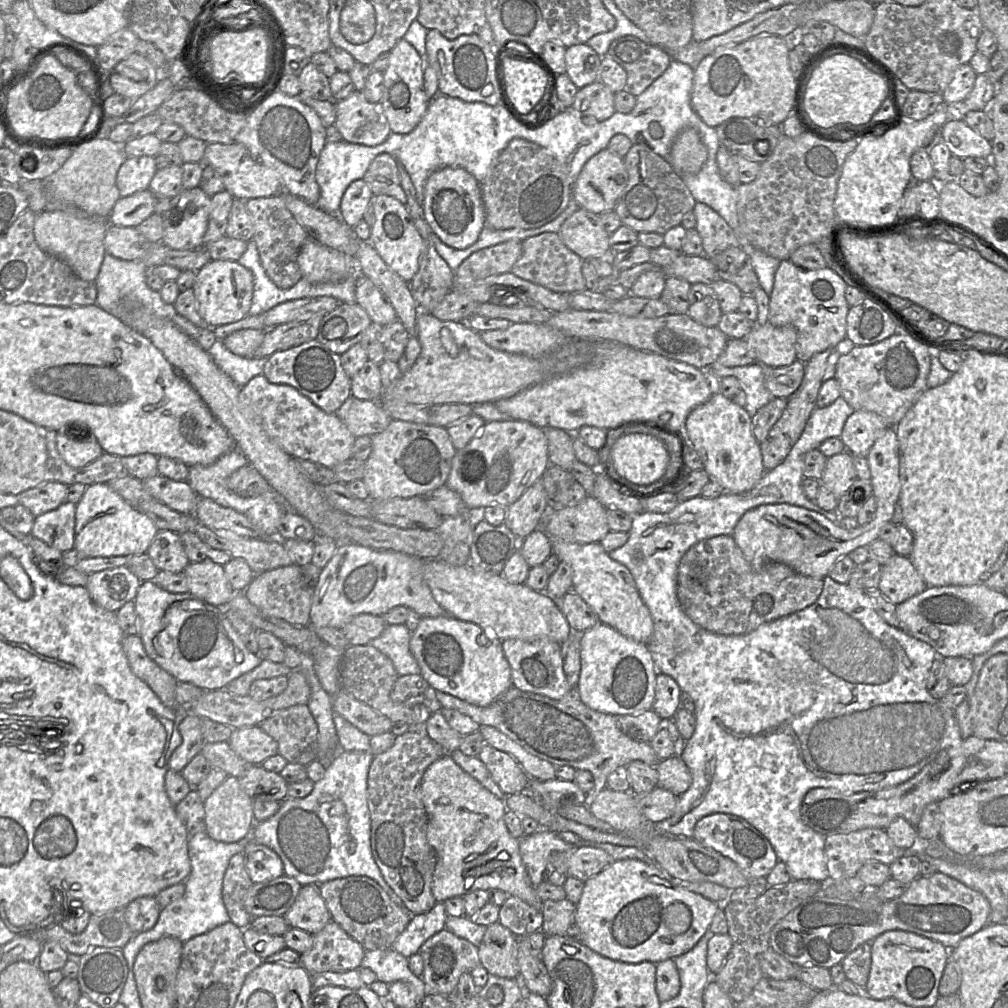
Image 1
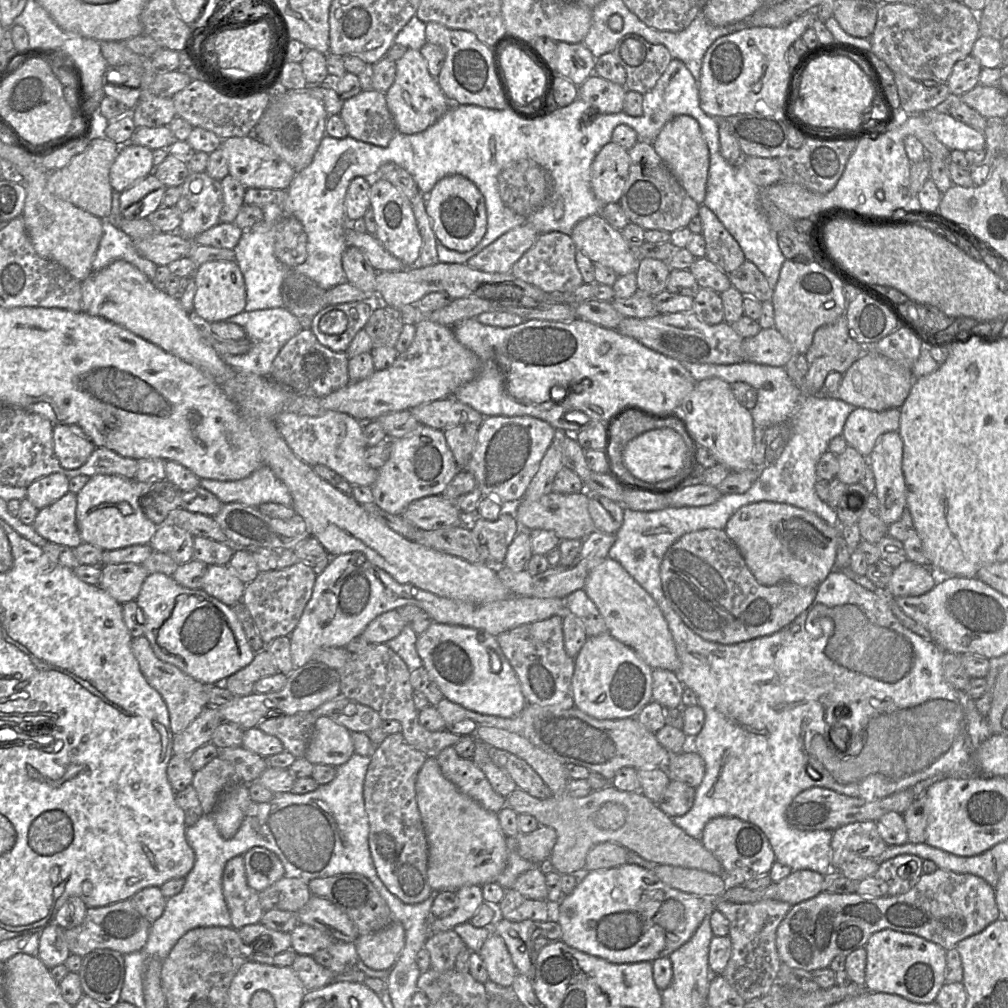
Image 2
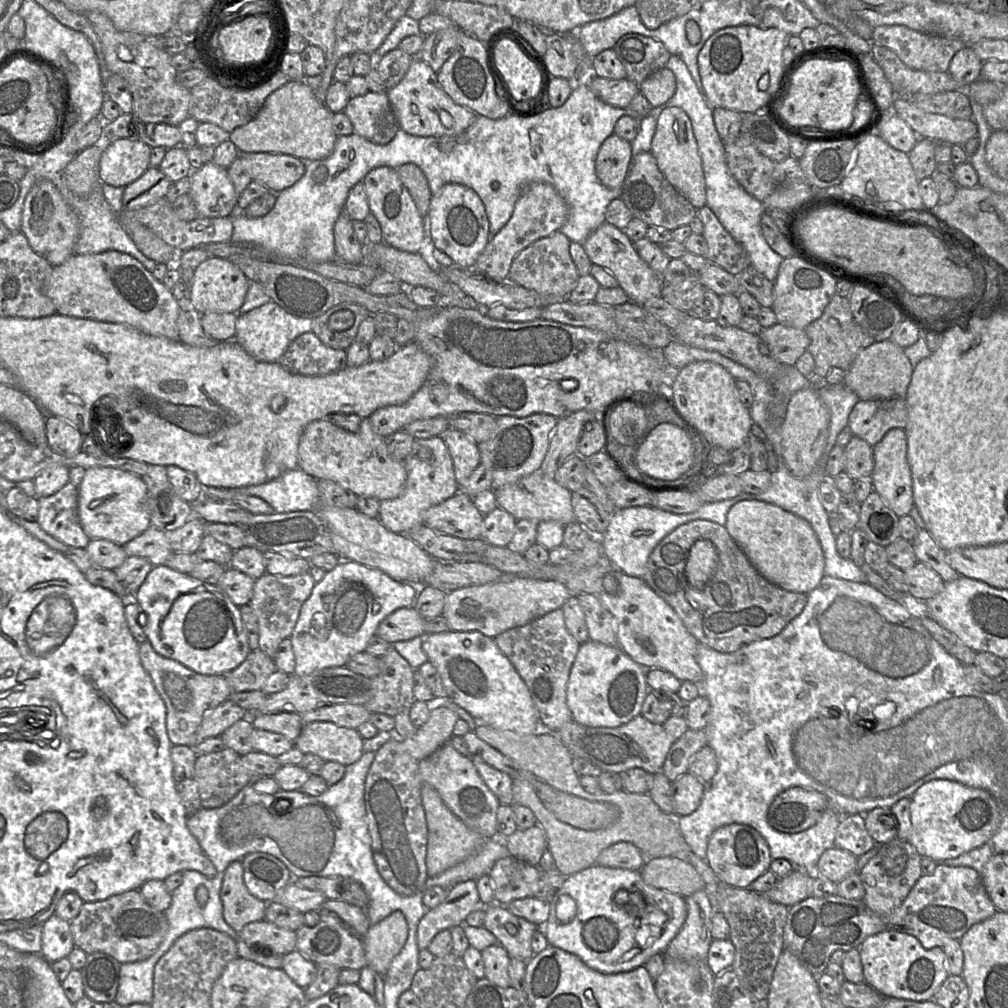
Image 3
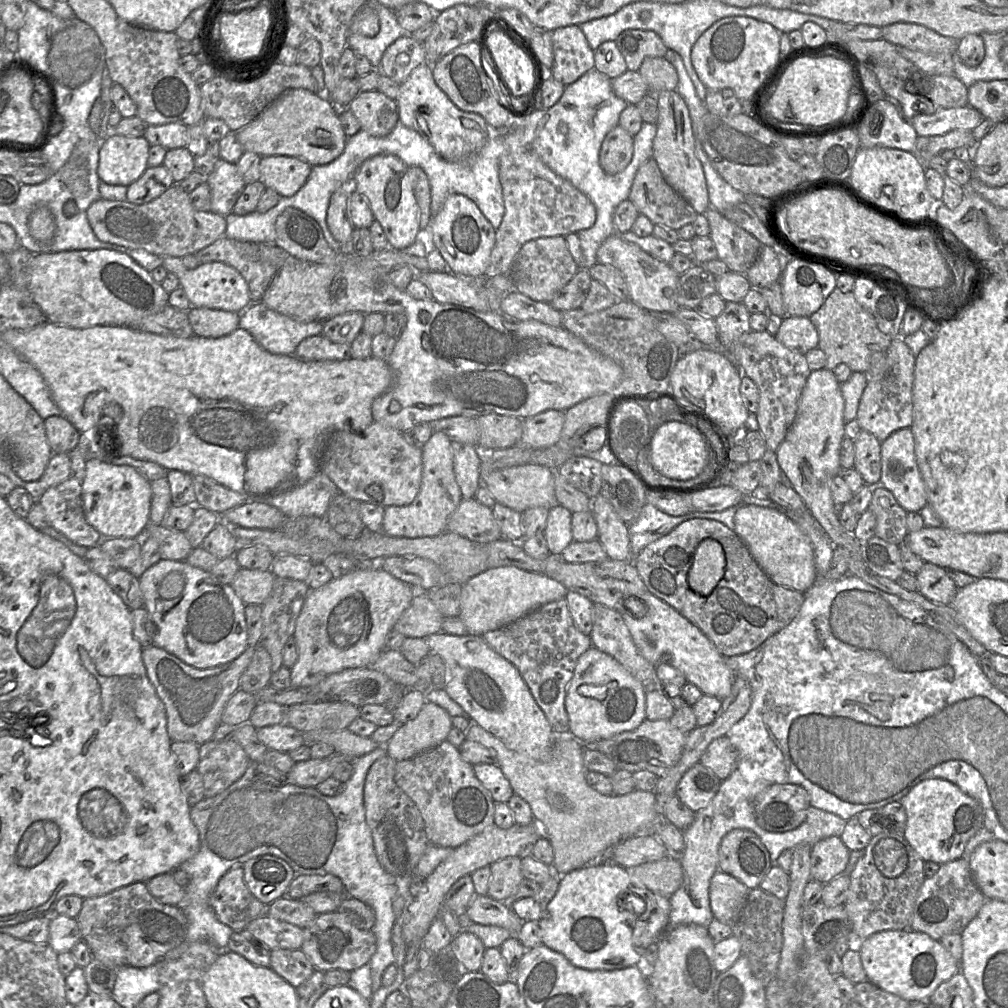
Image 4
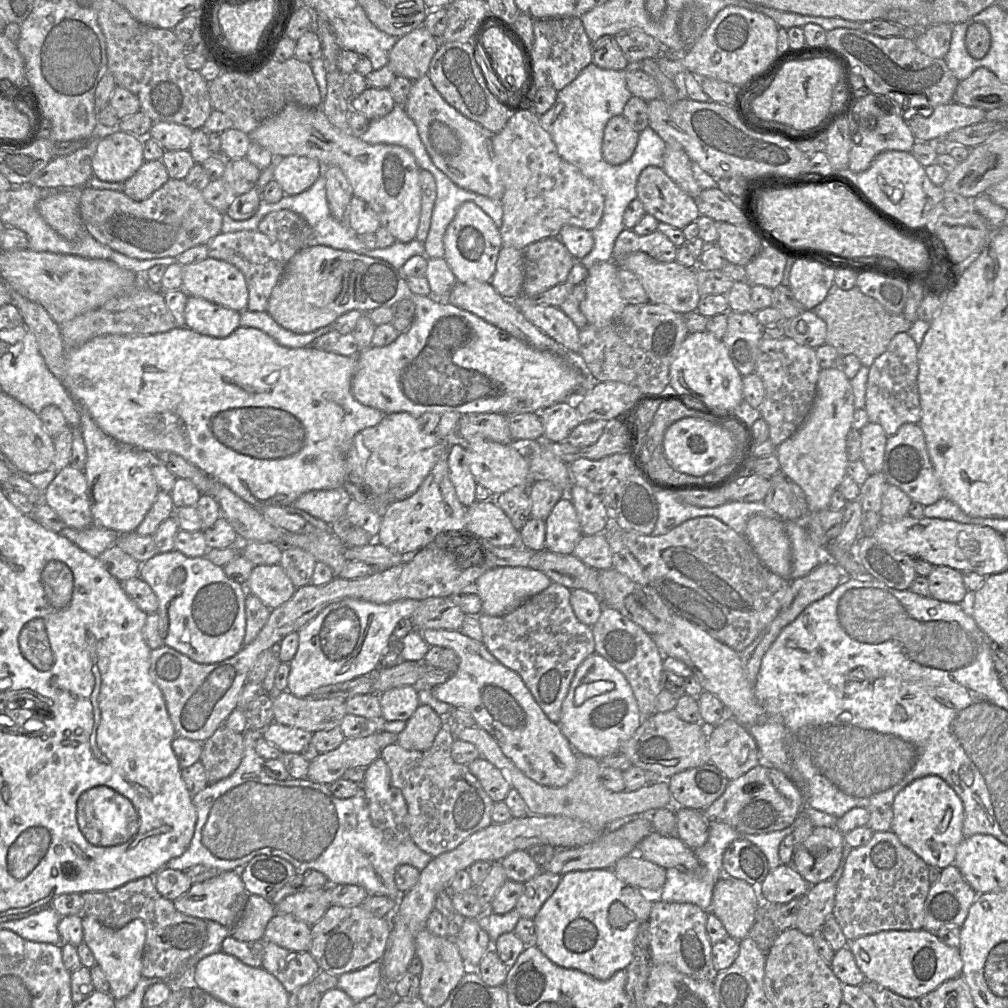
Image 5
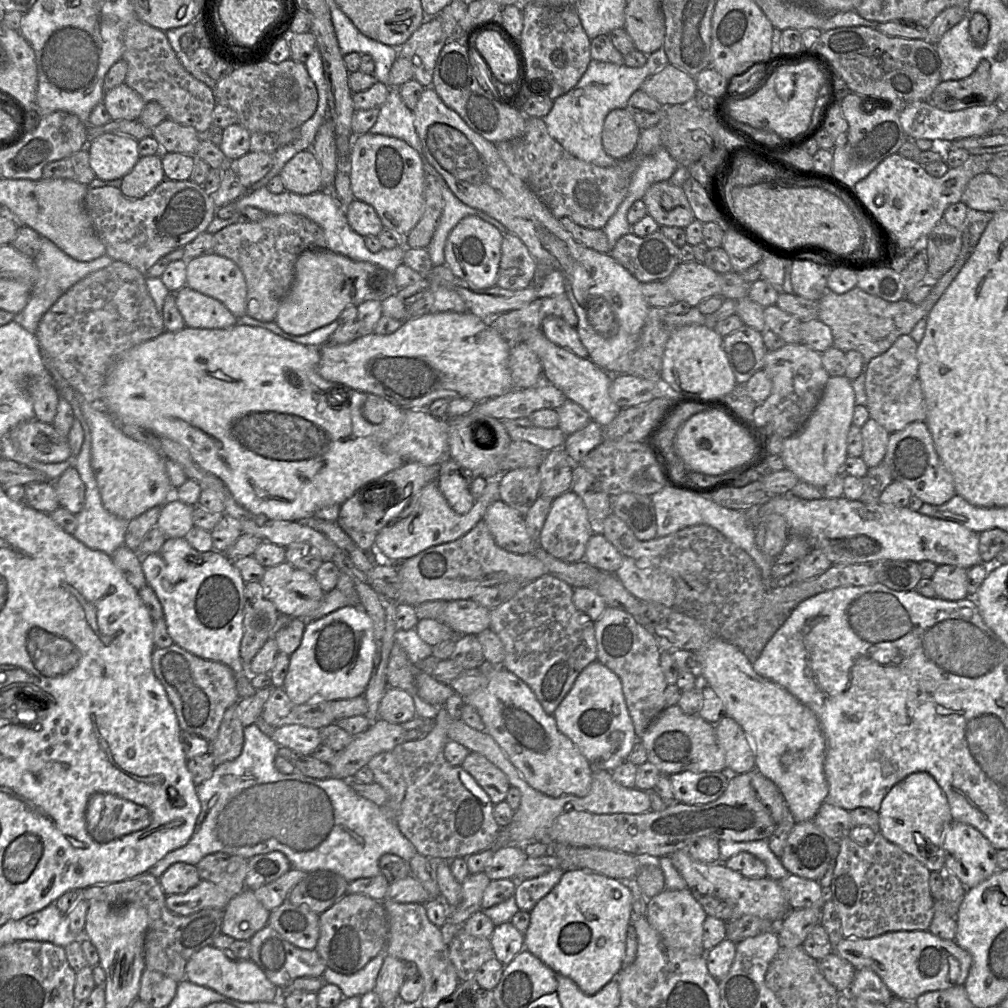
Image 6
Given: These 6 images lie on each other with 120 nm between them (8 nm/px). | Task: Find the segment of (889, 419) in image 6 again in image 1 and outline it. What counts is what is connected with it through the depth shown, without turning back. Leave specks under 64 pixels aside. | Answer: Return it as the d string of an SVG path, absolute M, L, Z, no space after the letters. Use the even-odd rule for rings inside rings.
M854 411L846 420L840 439L851 455L867 457L875 441L891 427L880 415Z

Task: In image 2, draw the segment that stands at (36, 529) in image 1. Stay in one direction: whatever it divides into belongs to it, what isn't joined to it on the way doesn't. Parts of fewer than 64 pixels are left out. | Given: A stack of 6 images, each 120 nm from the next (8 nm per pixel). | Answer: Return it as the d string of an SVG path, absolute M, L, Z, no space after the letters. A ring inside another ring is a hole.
M69 491L51 505L40 509L32 527L49 542L75 548L83 543L76 522L76 505L77 495Z

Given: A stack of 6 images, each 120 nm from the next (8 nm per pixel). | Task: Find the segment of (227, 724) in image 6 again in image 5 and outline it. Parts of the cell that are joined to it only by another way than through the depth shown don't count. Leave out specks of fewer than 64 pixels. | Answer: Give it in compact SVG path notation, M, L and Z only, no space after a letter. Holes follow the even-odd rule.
M221 725L214 734L202 745L200 761L203 764L208 778L208 785L214 784L231 775L239 766L244 753L244 736Z

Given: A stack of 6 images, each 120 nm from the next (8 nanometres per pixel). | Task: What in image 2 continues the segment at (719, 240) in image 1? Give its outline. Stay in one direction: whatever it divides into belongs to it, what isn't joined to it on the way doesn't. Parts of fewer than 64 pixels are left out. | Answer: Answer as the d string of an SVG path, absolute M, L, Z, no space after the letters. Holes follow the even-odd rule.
M701 204L698 216L702 221L702 235L706 243L705 257L726 274L740 267L746 259L745 255L716 214Z

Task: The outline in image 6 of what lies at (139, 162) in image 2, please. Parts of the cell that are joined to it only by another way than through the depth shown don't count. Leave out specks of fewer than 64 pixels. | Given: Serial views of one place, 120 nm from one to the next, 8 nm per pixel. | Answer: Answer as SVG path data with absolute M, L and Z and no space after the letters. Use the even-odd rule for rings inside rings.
M104 133L88 142L89 164L97 178L115 180L128 174L138 159L138 140L116 133Z

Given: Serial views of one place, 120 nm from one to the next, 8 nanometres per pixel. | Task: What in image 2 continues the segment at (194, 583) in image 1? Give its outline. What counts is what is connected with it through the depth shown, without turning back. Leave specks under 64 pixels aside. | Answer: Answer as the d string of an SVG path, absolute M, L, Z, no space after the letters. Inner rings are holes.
M208 565L201 589L232 607L242 600L246 584L228 565Z

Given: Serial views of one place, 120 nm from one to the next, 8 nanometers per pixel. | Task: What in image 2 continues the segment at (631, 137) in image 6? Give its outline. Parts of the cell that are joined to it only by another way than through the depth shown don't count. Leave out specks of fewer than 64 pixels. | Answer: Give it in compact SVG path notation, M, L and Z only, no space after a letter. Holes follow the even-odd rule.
M609 142L595 156L591 168L591 187L603 204L619 203L629 175L628 150Z

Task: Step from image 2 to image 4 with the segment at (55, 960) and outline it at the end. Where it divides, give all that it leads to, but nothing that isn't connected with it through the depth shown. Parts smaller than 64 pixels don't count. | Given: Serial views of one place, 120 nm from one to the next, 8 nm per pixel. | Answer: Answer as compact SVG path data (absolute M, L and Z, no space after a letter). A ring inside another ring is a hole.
M61 914L51 916L48 944L55 952L70 952L81 940L82 934L76 918Z

